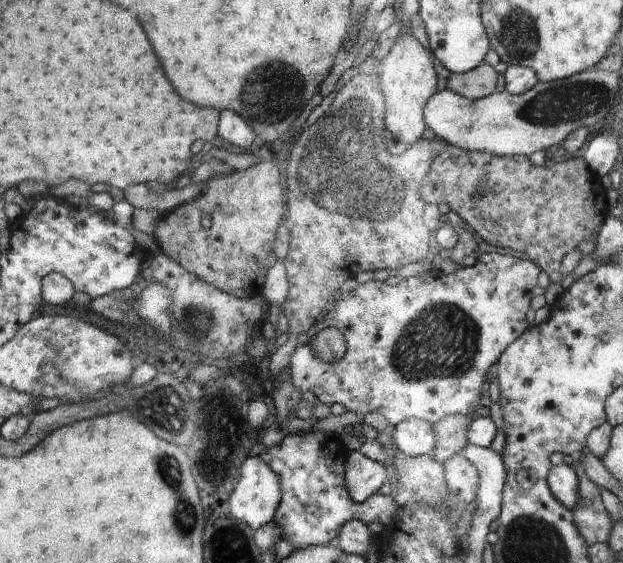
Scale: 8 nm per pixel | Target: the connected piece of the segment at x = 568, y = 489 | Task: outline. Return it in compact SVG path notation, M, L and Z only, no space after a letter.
M565 463L550 468L547 482L552 495L570 511L574 510L579 500L579 481L575 467Z

